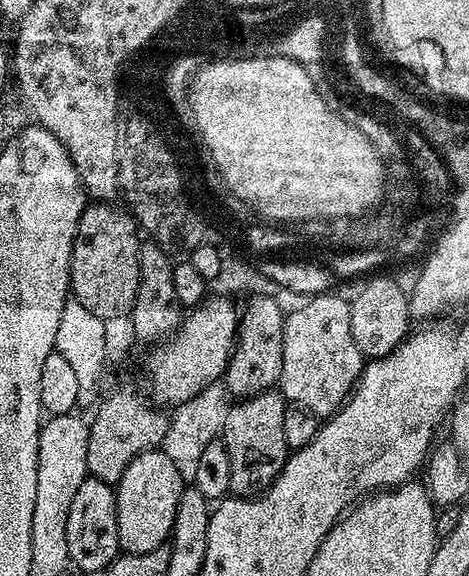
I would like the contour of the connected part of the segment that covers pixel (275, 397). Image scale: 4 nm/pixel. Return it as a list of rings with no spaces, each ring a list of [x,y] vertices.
[[[276,388],[229,405],[222,441],[230,456],[230,491],[235,497],[257,497],[282,472],[290,453],[282,433],[285,405],[284,395]]]

